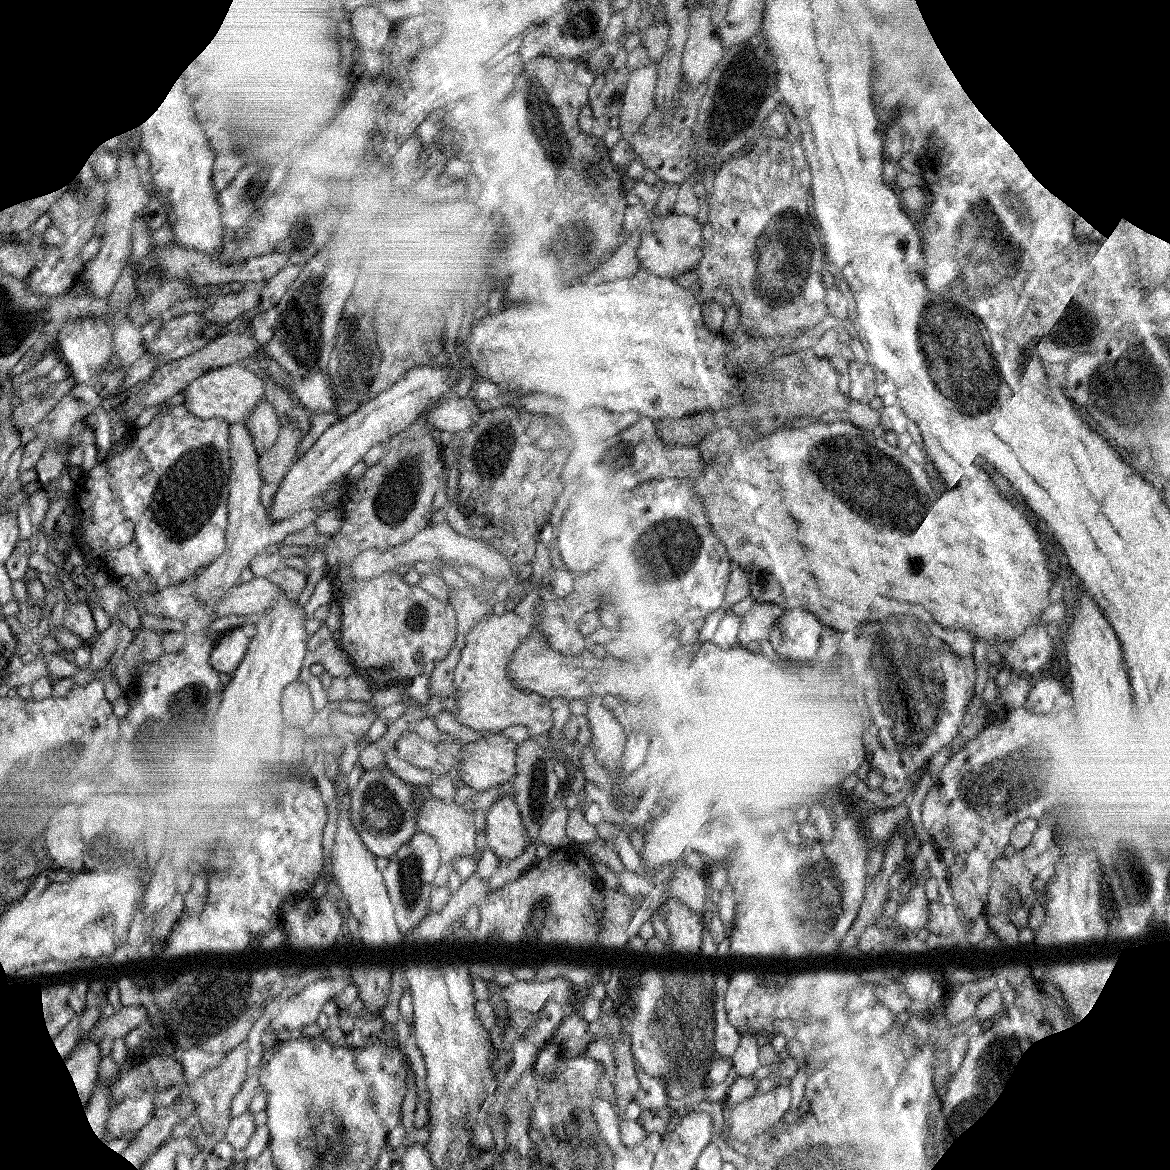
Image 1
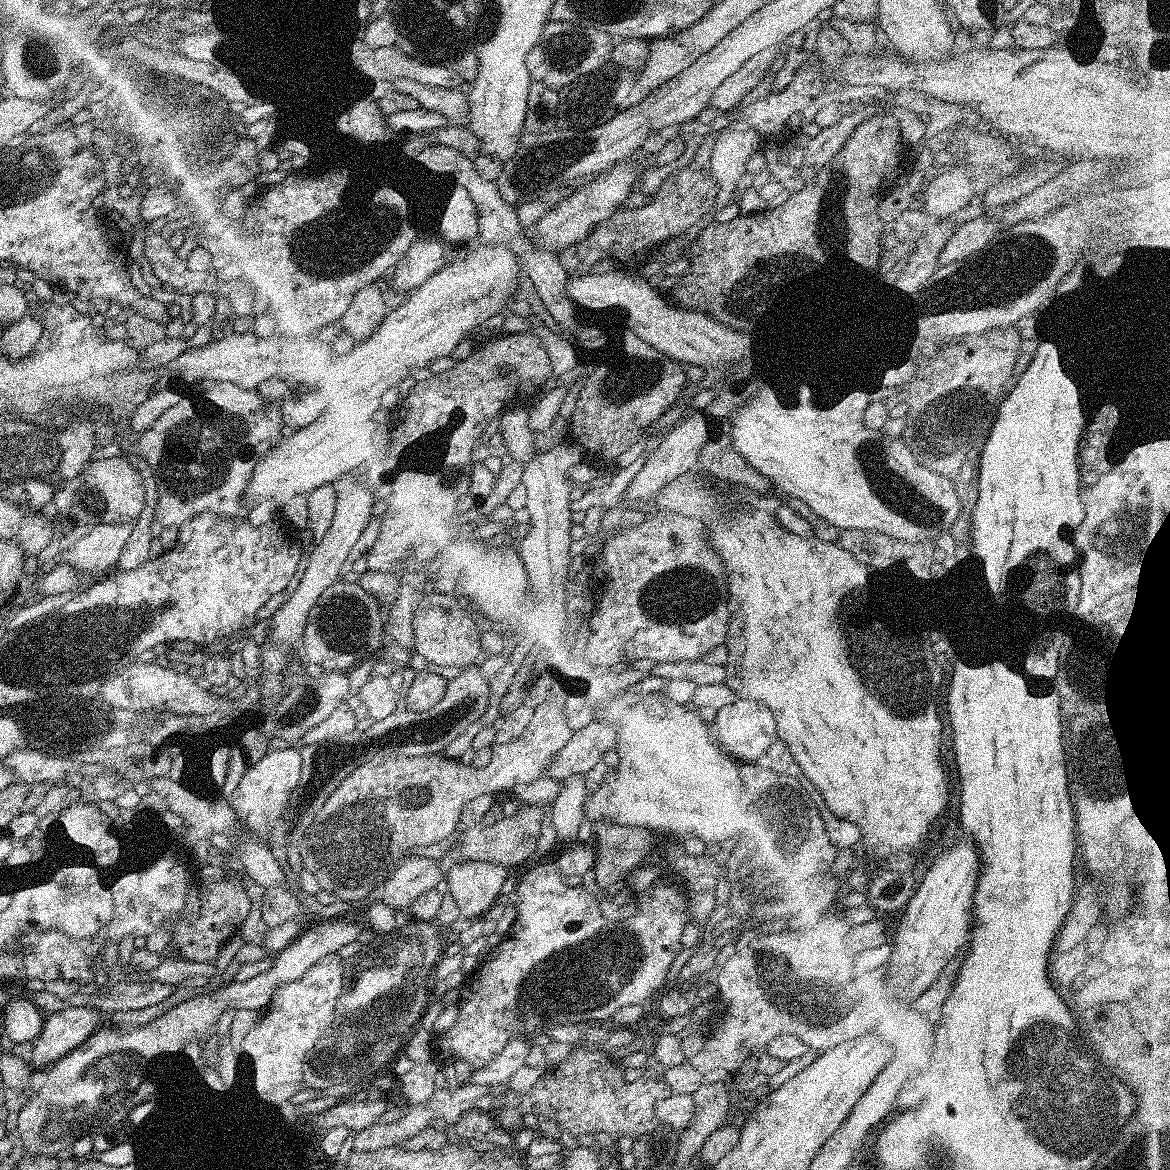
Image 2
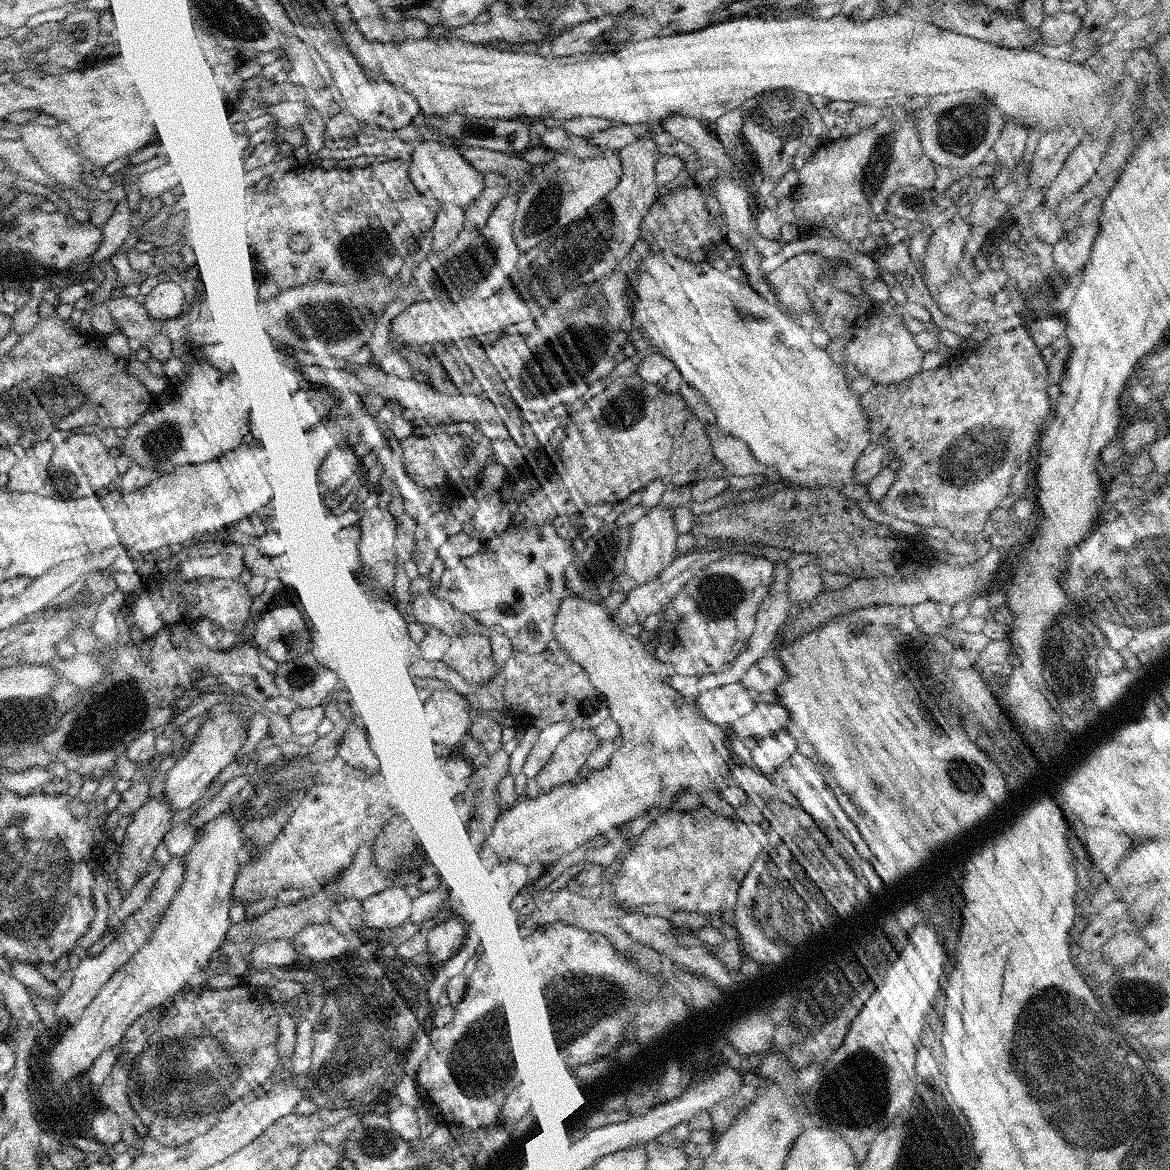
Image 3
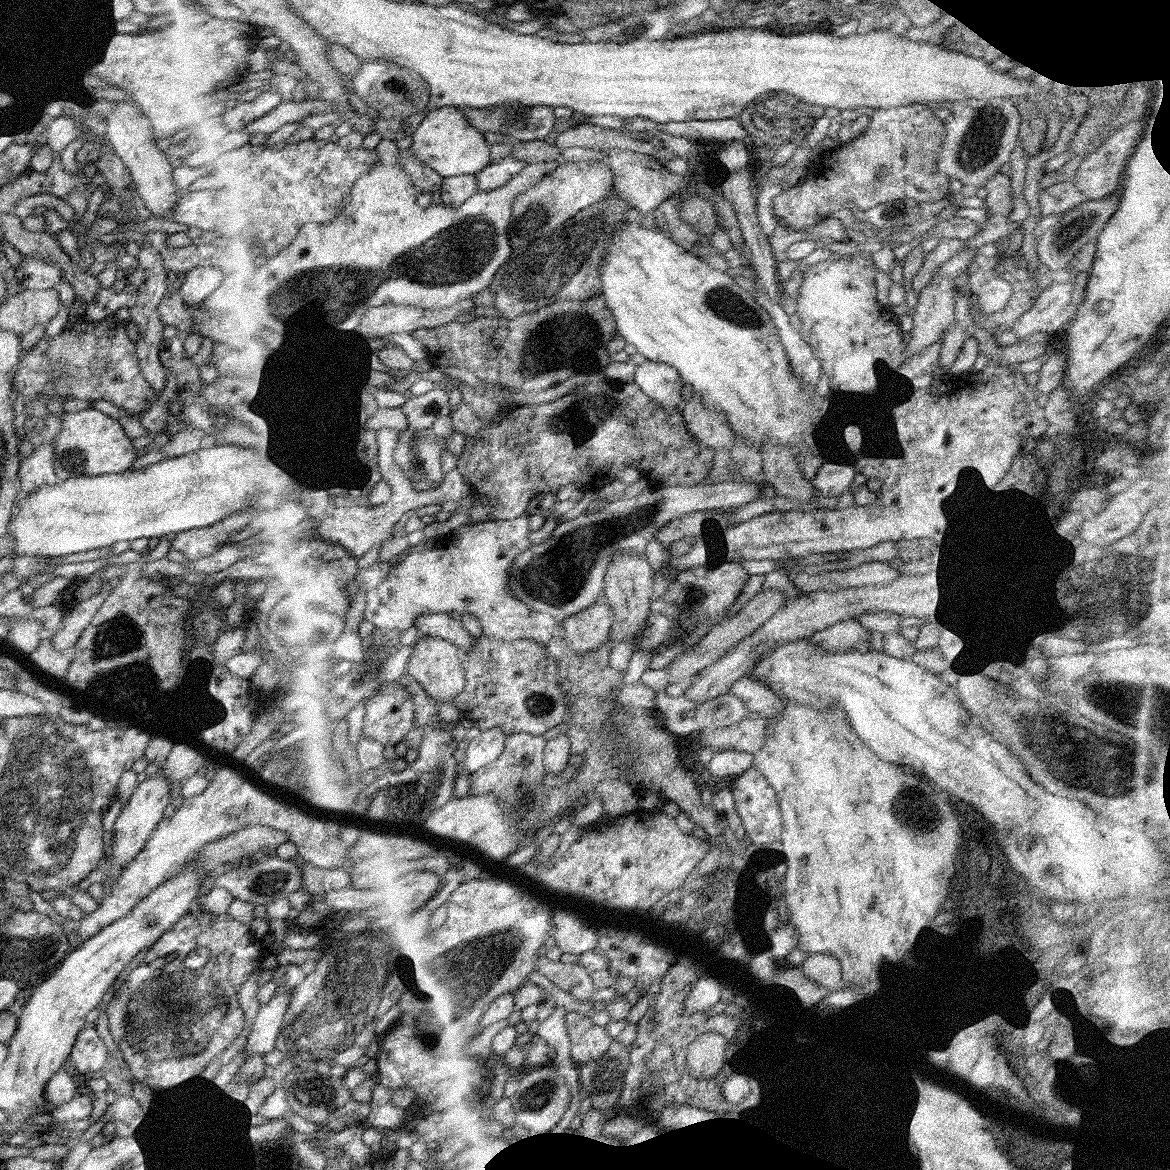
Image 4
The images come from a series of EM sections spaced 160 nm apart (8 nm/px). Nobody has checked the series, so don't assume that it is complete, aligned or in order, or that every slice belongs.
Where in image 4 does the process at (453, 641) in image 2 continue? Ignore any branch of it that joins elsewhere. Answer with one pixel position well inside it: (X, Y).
(437, 665)

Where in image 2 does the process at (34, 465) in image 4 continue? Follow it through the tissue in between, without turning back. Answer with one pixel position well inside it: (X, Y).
(77, 446)

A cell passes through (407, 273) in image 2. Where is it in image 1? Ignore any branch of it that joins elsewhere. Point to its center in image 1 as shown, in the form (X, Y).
(263, 425)

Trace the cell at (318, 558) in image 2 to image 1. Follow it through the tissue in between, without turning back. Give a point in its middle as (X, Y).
(355, 870)

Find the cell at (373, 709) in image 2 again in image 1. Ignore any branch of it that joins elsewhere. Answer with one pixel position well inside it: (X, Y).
(452, 826)

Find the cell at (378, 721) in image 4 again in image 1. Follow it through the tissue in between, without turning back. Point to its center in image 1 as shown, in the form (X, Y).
(506, 834)

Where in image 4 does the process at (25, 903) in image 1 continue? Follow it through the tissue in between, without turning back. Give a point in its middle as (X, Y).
(196, 491)

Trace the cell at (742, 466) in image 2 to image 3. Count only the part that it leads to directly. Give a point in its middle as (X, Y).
(736, 456)

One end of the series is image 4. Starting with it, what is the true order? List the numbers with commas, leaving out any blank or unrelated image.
4, 3, 1, 2

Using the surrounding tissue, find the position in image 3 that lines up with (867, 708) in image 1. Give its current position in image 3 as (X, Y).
(766, 866)

